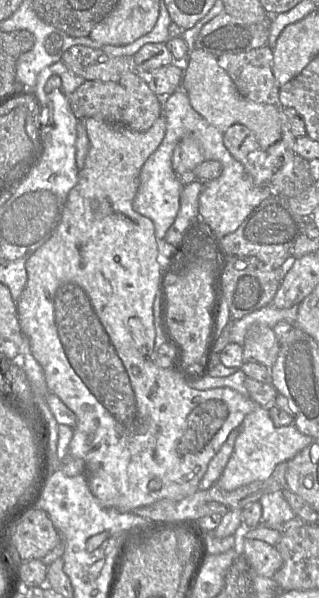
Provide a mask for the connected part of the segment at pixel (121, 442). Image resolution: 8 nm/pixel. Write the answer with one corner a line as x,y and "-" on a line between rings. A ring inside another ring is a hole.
162,114
145,132
136,132
126,126
110,124
95,118
85,119
84,125
89,138
89,150
84,166
78,172
77,184
68,194
61,221
53,235
26,261
27,283
16,301
17,316
23,334
29,339
33,356
43,368
49,391
58,396
77,417
69,453
85,462
85,476
92,494
105,508
132,512
160,500
180,501
195,493
211,459
220,450
229,434
256,409
257,403
229,387
194,389
174,370
159,367
151,359
156,338
153,303
159,294
159,271
165,257
158,251
154,223
134,210
133,200
139,187
141,169
165,136
166,117

